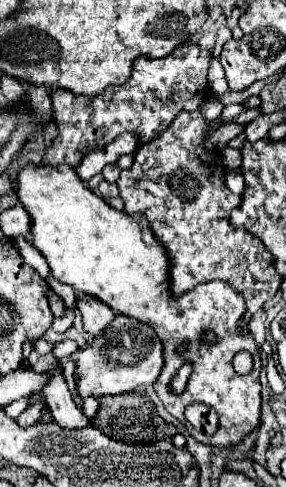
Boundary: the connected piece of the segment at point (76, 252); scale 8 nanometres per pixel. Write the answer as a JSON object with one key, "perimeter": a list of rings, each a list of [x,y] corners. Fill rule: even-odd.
{"perimeter":[[[65,163],[57,165],[57,167],[27,165],[19,173],[19,179],[17,179],[17,197],[19,197],[21,205],[25,207],[25,211],[33,219],[33,227],[31,227],[33,247],[39,249],[41,255],[47,259],[47,263],[51,267],[51,275],[59,283],[71,285],[81,295],[89,293],[89,295],[101,299],[103,303],[107,303],[113,309],[113,313],[127,315],[127,317],[133,317],[137,321],[143,321],[143,323],[151,325],[151,329],[157,333],[157,337],[163,343],[163,351],[167,351],[167,355],[163,357],[165,365],[161,369],[159,379],[153,383],[153,389],[157,391],[165,409],[173,417],[177,417],[183,425],[187,425],[189,433],[197,441],[207,443],[207,445],[215,445],[215,447],[233,447],[233,445],[241,443],[249,433],[253,433],[261,425],[261,383],[259,383],[261,359],[259,359],[259,347],[255,345],[249,331],[241,333],[241,319],[245,315],[245,301],[243,301],[241,293],[237,293],[237,289],[233,289],[225,281],[211,281],[211,283],[197,285],[193,289],[193,293],[183,293],[179,299],[173,297],[171,277],[169,277],[171,263],[169,263],[167,251],[157,241],[151,227],[147,225],[147,217],[127,215],[125,211],[113,209],[101,197],[97,197],[93,191],[85,189],[83,181],[75,173],[75,169],[65,165]],[[205,331],[215,333],[215,343],[207,343],[203,339]],[[183,341],[189,341],[189,347],[187,347],[185,353],[177,355],[175,349]],[[243,349],[249,351],[255,359],[255,369],[253,369],[251,375],[237,375],[235,369],[233,369],[233,357],[235,357],[237,351],[243,351]],[[187,361],[191,361],[191,365],[193,365],[193,373],[189,377],[187,389],[181,395],[173,395],[167,389],[167,385],[169,385],[171,377],[177,373],[177,369]],[[189,403],[205,403],[205,405],[211,405],[217,411],[219,431],[213,437],[201,435],[199,431],[195,431],[187,423],[187,419],[183,417],[183,411]]]}

